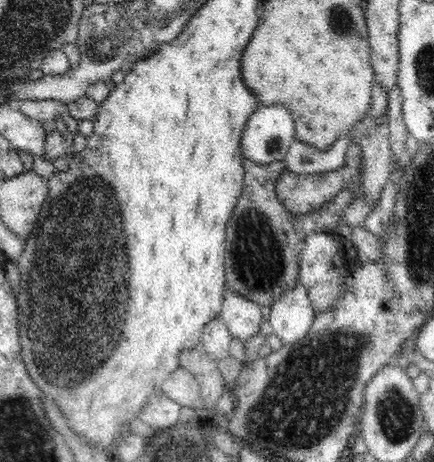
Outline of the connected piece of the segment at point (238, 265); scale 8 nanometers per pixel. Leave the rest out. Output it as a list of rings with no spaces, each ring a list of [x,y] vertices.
[[[248,159],[243,162],[245,168],[244,188],[239,196],[237,205],[235,206],[232,217],[228,221],[226,229],[226,237],[224,247],[227,247],[227,261],[225,261],[226,273],[226,289],[236,291],[245,298],[253,299],[253,302],[263,305],[263,307],[271,307],[273,303],[283,293],[283,289],[287,285],[293,285],[295,279],[300,274],[300,257],[302,247],[306,237],[313,232],[330,232],[338,226],[337,217],[343,215],[343,211],[347,205],[353,202],[353,194],[349,188],[342,189],[330,202],[324,203],[319,209],[313,210],[305,215],[294,215],[278,200],[275,189],[276,181],[285,169],[282,161],[273,162],[269,165],[259,165],[249,162]]]

